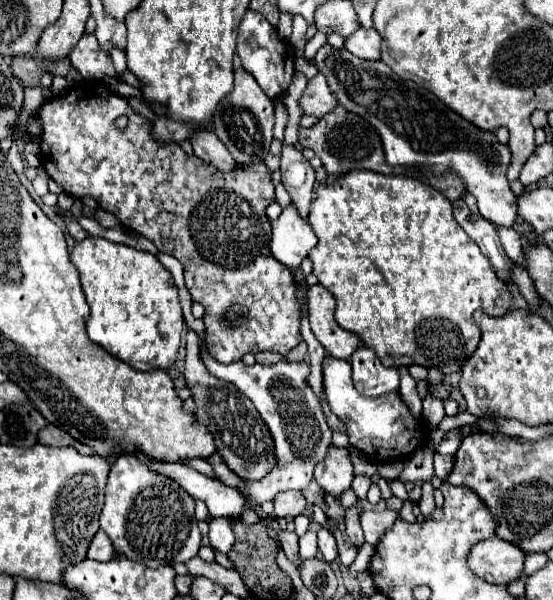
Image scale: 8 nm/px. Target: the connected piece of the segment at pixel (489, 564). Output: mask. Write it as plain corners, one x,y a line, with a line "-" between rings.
492,536
474,544
468,552
468,568
486,582
508,584
522,574
524,558
526,554
522,554
518,546

